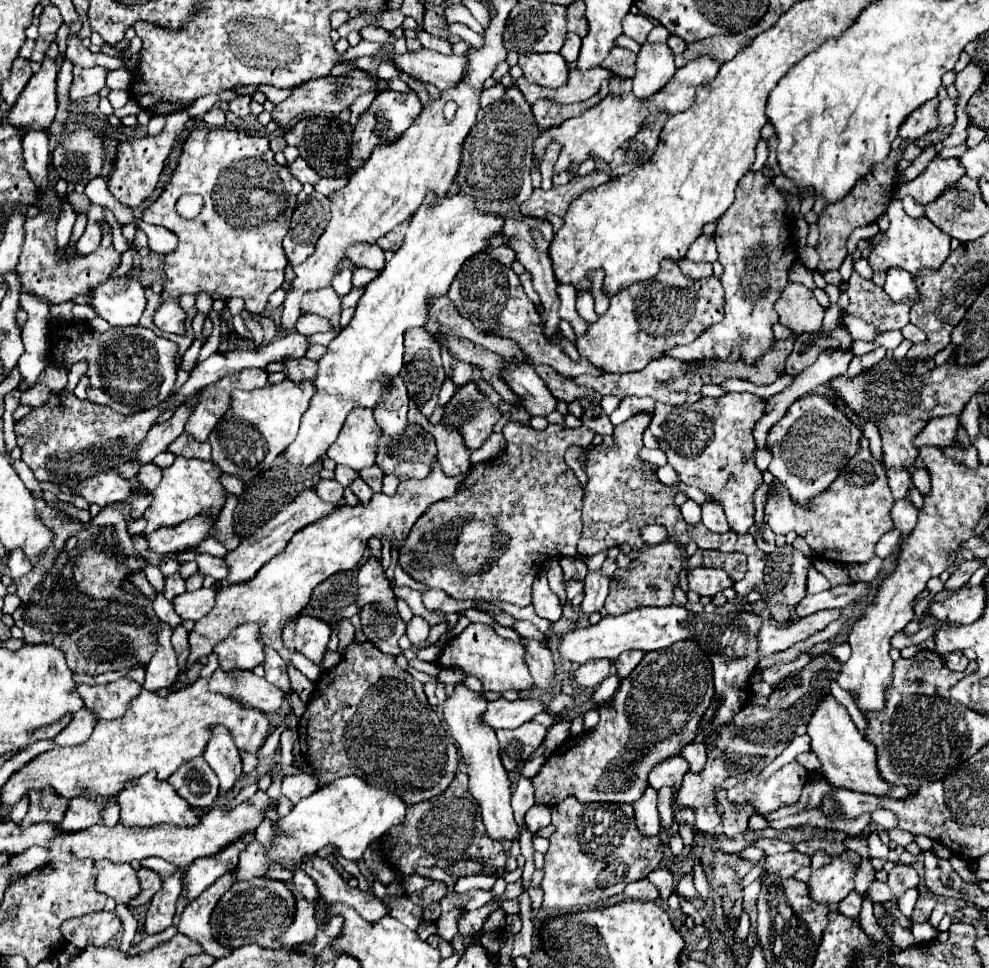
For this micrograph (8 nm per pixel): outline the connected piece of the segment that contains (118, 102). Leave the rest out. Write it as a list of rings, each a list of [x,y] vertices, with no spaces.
[[[112,90],[107,98],[114,109],[122,108],[129,100],[127,92],[122,90]]]

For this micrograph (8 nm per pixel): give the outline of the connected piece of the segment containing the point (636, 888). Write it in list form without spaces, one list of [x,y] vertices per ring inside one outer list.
[[[647,879],[637,881],[637,883],[629,883],[629,887],[625,887],[623,891],[623,899],[647,899],[647,901],[655,901],[659,897],[659,891],[653,883],[649,883]]]

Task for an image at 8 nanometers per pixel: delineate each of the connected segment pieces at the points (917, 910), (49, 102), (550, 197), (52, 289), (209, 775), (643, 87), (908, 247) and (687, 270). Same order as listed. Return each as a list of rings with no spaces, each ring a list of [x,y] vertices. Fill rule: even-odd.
[[[919,897],[917,899],[917,903],[915,903],[915,907],[913,907],[913,915],[911,915],[911,925],[915,925],[915,923],[923,923],[923,921],[927,921],[929,919],[929,915],[931,915],[931,911],[933,911],[933,907],[935,907],[935,899],[933,897]]]
[[[45,59],[41,63],[41,71],[35,73],[29,79],[27,87],[21,91],[17,105],[13,105],[5,115],[7,123],[13,127],[31,129],[33,125],[39,125],[41,129],[47,129],[57,113],[55,87],[57,87],[55,59]]]
[[[595,171],[591,175],[571,179],[563,187],[553,187],[549,191],[535,189],[533,195],[521,205],[521,213],[525,217],[533,217],[533,219],[547,219],[547,213],[563,217],[567,213],[569,205],[577,197],[581,197],[583,191],[587,191],[591,187],[597,187],[597,185],[601,185],[605,181],[609,181],[609,175],[603,173],[603,171]]]
[[[47,211],[39,213],[37,217],[25,219],[25,243],[19,255],[17,275],[27,293],[37,295],[39,299],[49,303],[63,303],[71,301],[75,295],[87,295],[93,285],[99,285],[101,281],[109,279],[111,273],[119,267],[121,255],[111,245],[111,227],[107,223],[101,225],[103,237],[99,247],[89,255],[81,255],[77,251],[75,257],[69,257],[69,249],[75,249],[75,245],[67,245],[63,251],[57,249],[55,225],[57,215],[49,215]]]
[[[203,757],[183,763],[167,781],[195,811],[209,809],[219,795],[217,775]]]
[[[655,25],[647,35],[647,43],[641,45],[637,53],[637,73],[633,77],[633,93],[639,99],[647,99],[655,95],[673,75],[675,75],[675,55],[667,47],[669,31],[665,27]]]
[[[895,199],[887,205],[887,217],[889,217],[889,229],[883,233],[879,245],[871,251],[867,259],[873,271],[887,271],[889,267],[901,267],[915,275],[923,267],[937,269],[949,257],[951,237],[945,235],[939,227],[935,227],[927,217],[919,217],[919,219],[909,217],[903,211],[901,201]]]
[[[681,259],[681,271],[693,279],[699,279],[699,277],[709,277],[713,275],[713,267],[709,263],[693,263],[689,259]]]

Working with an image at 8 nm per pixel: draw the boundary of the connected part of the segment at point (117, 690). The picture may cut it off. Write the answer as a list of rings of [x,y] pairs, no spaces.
[[[119,679],[107,685],[83,685],[77,683],[77,693],[81,693],[83,705],[89,705],[99,719],[119,719],[127,711],[133,697],[143,689],[139,683],[129,679]]]

